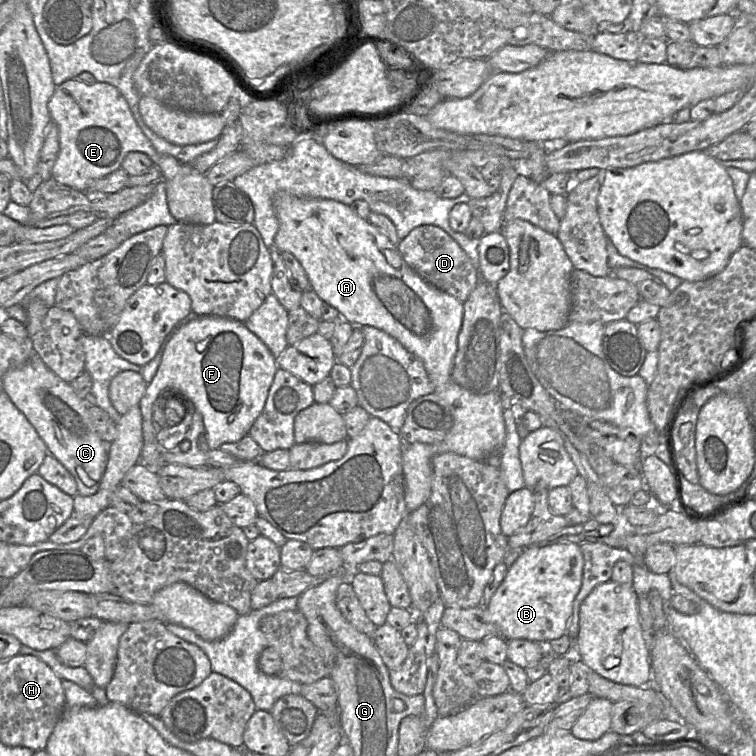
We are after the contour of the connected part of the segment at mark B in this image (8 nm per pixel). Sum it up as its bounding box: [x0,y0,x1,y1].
[485,543,584,645]

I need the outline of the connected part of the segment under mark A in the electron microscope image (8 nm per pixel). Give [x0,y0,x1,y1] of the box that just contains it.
[273,192,506,511]

